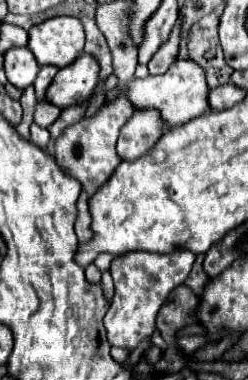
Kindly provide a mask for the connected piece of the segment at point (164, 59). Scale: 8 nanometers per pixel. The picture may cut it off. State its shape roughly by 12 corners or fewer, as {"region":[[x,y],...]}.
{"region":[[178,17],[168,41],[148,63],[150,75],[162,75],[178,59],[182,17]]}

